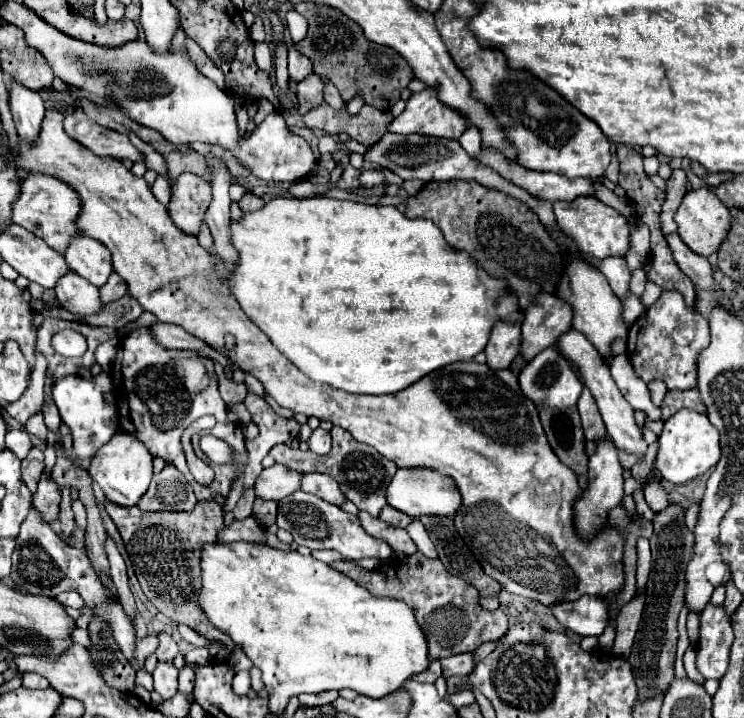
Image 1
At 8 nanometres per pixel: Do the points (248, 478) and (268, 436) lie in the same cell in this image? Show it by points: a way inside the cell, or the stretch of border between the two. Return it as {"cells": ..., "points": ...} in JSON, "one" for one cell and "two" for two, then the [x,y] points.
{"cells":"one","points":[[256,457]]}

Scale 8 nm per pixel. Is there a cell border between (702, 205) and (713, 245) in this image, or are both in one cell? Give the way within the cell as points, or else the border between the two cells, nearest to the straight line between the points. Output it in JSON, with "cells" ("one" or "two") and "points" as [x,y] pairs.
{"cells":"one","points":[[715,238]]}

